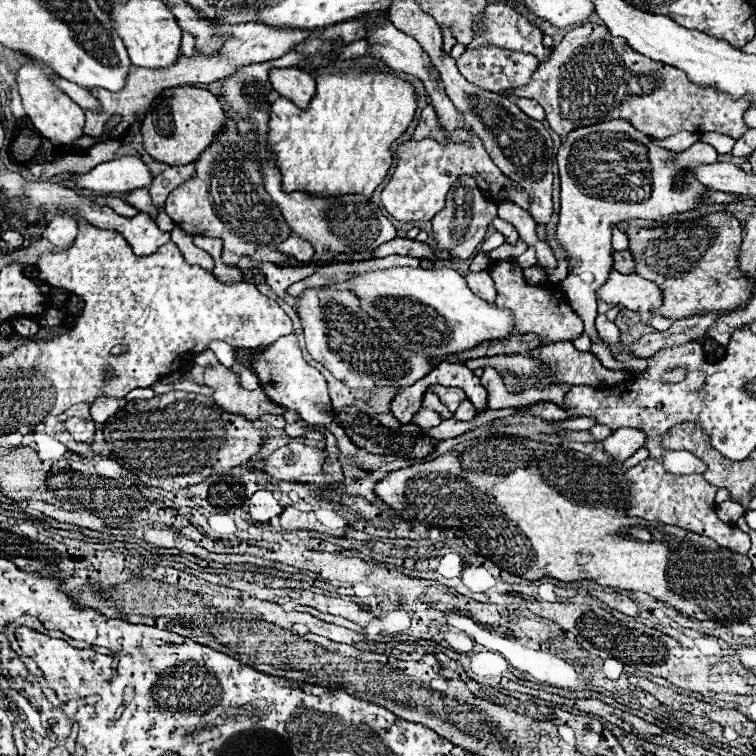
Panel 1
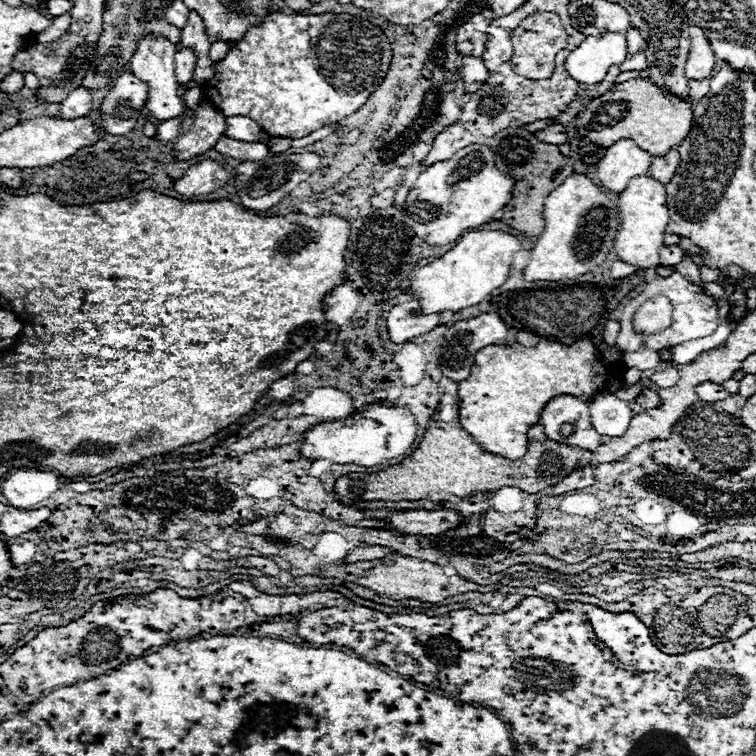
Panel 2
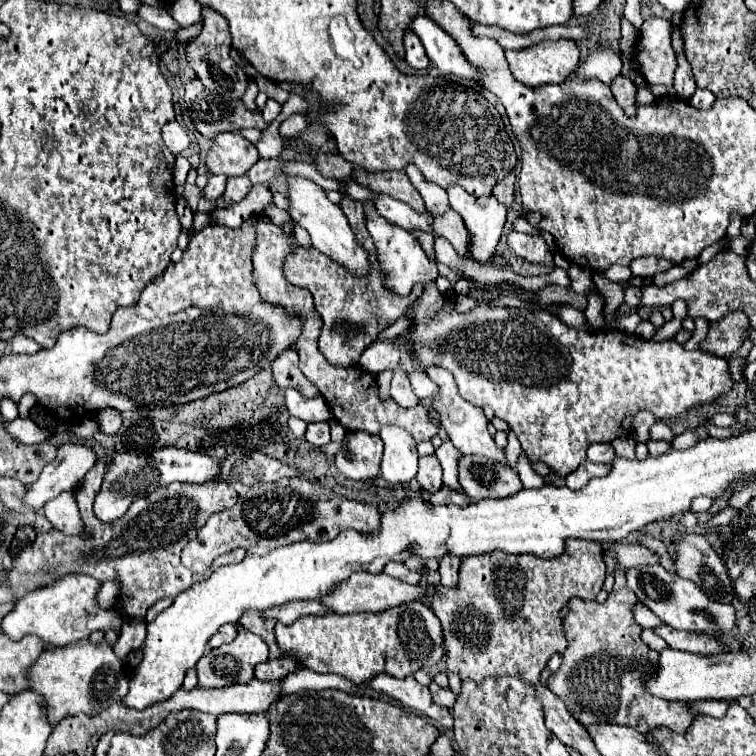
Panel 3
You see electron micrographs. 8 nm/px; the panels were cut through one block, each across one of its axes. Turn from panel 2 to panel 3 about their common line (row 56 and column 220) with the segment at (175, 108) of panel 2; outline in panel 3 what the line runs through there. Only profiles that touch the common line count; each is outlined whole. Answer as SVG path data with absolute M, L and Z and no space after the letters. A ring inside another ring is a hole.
M220 132L206 154L206 168L212 174L242 176L258 162L258 150L236 132Z

